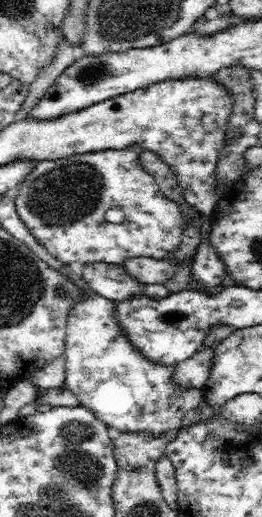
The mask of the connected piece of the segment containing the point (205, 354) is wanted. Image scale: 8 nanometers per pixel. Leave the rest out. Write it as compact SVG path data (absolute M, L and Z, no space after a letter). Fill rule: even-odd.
M202 347L190 359L176 363L172 369L173 382L179 389L202 389L210 377L213 347Z

